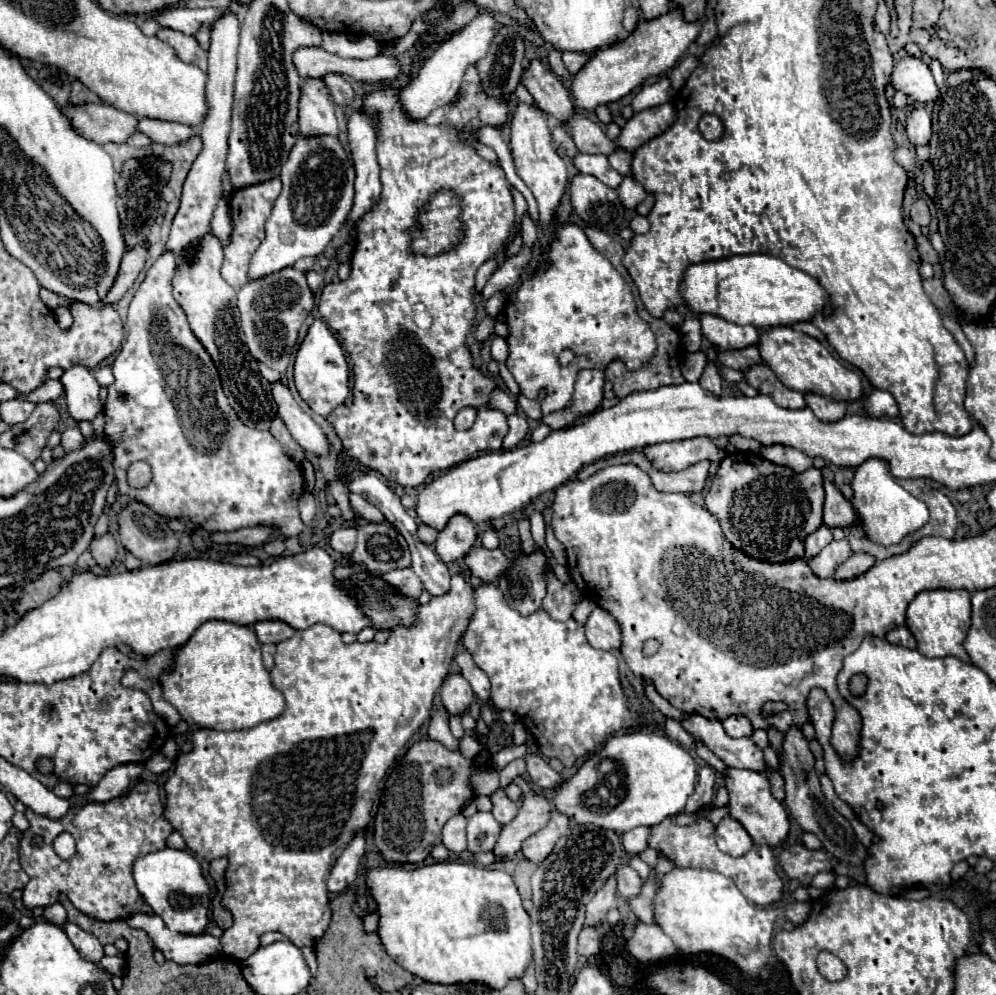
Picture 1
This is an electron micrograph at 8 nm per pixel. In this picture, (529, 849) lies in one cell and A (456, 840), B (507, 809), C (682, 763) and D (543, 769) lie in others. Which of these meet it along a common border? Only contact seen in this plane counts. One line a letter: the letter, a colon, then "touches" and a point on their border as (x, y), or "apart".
A: apart
B: apart
C: touches (564, 814)
D: apart

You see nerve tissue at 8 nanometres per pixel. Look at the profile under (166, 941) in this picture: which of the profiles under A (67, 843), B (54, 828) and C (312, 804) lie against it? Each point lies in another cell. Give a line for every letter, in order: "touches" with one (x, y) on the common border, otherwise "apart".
A: apart
B: touches (139, 914)
C: touches (221, 946)

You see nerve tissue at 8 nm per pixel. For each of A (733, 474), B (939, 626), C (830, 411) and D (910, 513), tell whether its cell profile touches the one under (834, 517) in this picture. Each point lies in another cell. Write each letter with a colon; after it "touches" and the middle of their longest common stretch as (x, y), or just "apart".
A: touches (823, 502)
B: apart
C: apart
D: touches (857, 513)

